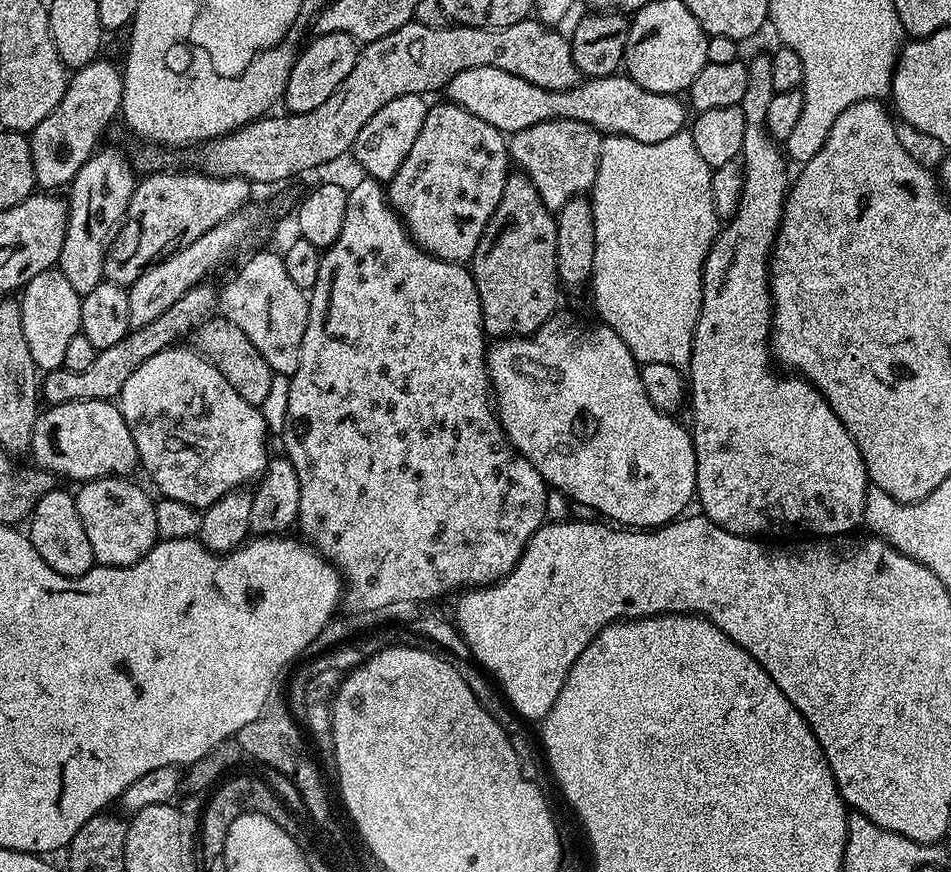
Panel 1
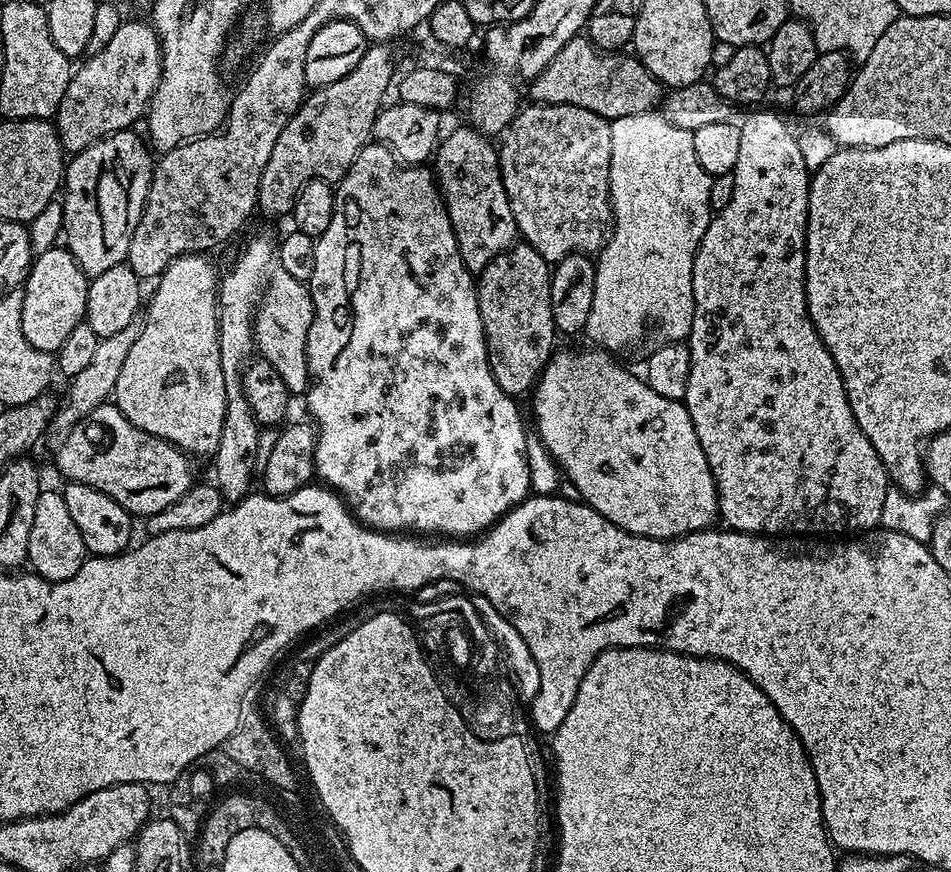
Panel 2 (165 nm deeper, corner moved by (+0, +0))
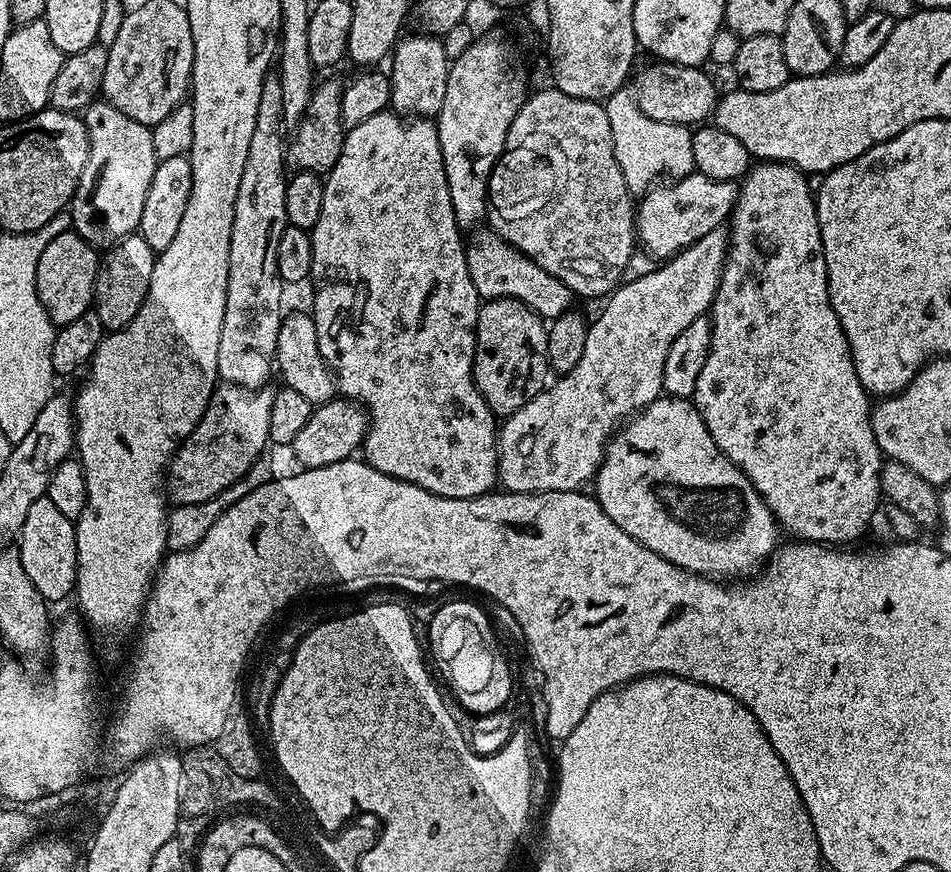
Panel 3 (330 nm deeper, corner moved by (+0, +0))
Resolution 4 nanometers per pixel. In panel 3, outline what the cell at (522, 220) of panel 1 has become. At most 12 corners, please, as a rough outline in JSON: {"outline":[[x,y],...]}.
{"outline":[[486,300],[472,377],[497,418],[549,383],[548,324]]}

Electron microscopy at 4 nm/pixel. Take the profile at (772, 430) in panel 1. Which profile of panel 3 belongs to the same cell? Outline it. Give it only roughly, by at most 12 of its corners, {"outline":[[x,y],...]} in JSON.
{"outline":[[809,177],[739,185],[691,399],[781,529],[882,504]]}

